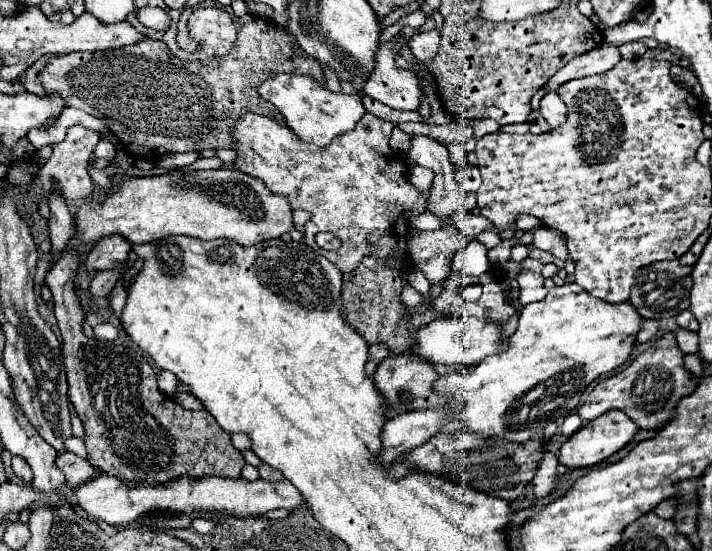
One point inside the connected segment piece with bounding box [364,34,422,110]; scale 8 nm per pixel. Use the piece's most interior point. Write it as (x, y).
(396, 87)

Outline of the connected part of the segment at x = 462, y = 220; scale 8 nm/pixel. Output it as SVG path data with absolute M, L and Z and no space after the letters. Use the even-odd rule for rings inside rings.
M460 210L456 216L454 216L454 226L468 238L472 240L476 234L484 232L484 230L492 230L494 224L490 220L486 220L484 216L476 216L472 212L464 212Z

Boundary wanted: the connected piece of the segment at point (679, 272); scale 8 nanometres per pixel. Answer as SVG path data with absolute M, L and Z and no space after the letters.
M666 260L666 262L654 262L646 268L640 268L636 272L636 284L630 292L630 302L642 312L644 318L672 318L680 312L688 310L690 306L690 288L692 288L692 268L682 266L678 260Z

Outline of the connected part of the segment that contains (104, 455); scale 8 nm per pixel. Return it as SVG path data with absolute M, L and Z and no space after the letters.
M70 246L62 252L56 260L52 270L46 274L46 284L52 290L54 314L62 334L62 354L64 366L68 374L68 394L70 402L78 418L84 424L84 442L88 448L88 462L92 466L102 468L102 472L112 474L126 482L140 482L140 484L164 484L176 480L178 476L202 478L202 476L222 476L222 478L240 478L240 470L244 468L244 456L232 446L230 434L224 432L218 422L206 410L184 410L172 396L166 396L156 386L156 372L148 364L148 360L134 352L132 348L116 344L116 348L108 348L106 342L86 338L82 332L84 310L74 290L76 270L80 266L80 258L76 250Z

